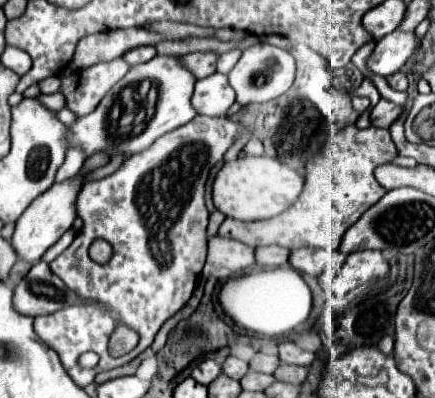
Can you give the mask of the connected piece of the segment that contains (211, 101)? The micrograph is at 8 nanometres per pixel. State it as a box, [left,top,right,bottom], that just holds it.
[191,74,235,118]

